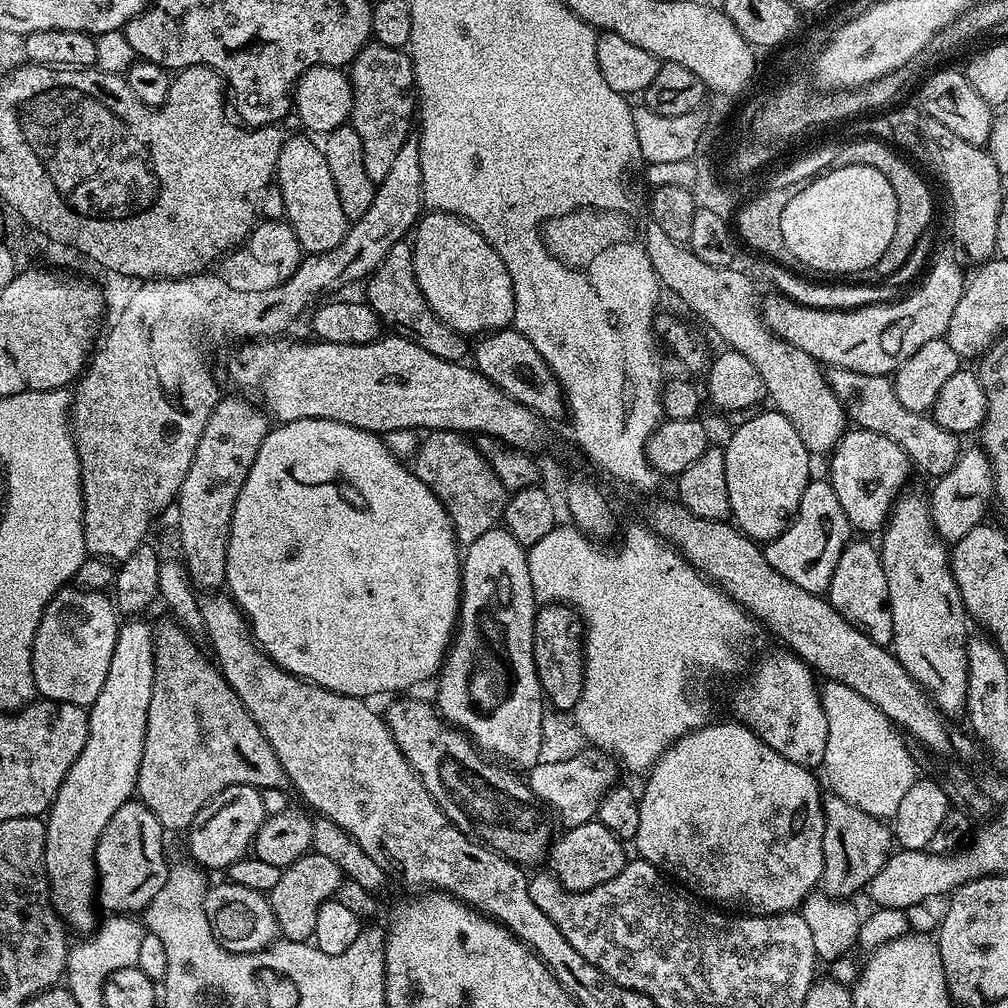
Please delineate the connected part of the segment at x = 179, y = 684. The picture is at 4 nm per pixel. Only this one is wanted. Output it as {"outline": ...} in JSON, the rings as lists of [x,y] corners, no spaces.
{"outline":[[[171,618],[155,625],[156,673],[146,718],[146,742],[142,750],[142,766],[138,770],[136,796],[158,818],[169,833],[188,829],[198,810],[210,798],[222,794],[226,786],[254,786],[262,789],[289,787],[288,775],[278,762],[270,742],[262,734],[258,722],[249,714],[236,691],[226,682],[224,673],[214,663],[213,657],[195,644],[193,633]]]}

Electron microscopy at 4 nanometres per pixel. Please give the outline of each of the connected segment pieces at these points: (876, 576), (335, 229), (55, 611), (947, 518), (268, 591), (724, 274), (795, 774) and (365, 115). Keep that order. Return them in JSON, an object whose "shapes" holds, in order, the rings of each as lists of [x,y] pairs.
{"shapes":[[[[849,539],[847,546],[842,550],[838,566],[834,566],[826,599],[834,606],[834,610],[838,610],[838,614],[842,614],[842,618],[846,618],[846,622],[862,630],[866,638],[888,646],[892,643],[892,609],[888,607],[886,570],[880,561],[877,545],[868,540],[871,539]]],[[[289,135],[285,139],[278,154],[274,180],[277,185],[280,183],[280,200],[284,203],[286,221],[297,235],[303,251],[311,254],[334,250],[334,246],[338,246],[338,242],[342,242],[342,238],[347,234],[350,221],[342,210],[342,202],[338,202],[338,190],[334,186],[334,177],[330,175],[330,166],[326,166],[323,147],[317,141],[315,144],[314,141],[307,140],[312,139],[307,135],[304,136]]],[[[65,586],[46,606],[42,622],[34,634],[32,647],[32,669],[37,693],[45,700],[57,700],[63,704],[91,706],[106,686],[106,673],[110,671],[110,658],[114,658],[114,642],[121,621],[116,620],[118,609],[104,592],[92,592],[79,586]]],[[[965,447],[961,451],[954,466],[944,476],[935,481],[930,495],[930,507],[932,509],[932,521],[940,539],[945,542],[960,540],[974,526],[985,523],[988,512],[988,499],[994,496],[992,483],[992,464],[988,456],[979,447]]],[[[295,420],[295,421],[294,421],[294,422],[290,422],[290,423],[289,423],[289,424],[280,424],[280,425],[279,425],[279,426],[276,426],[276,427],[273,427],[273,428],[272,428],[272,429],[271,429],[271,431],[269,431],[269,434],[268,434],[268,437],[266,437],[266,439],[264,439],[264,444],[263,444],[263,446],[262,446],[262,447],[260,447],[260,449],[259,449],[259,450],[258,450],[258,454],[257,454],[257,455],[256,455],[256,457],[255,457],[255,458],[254,458],[254,466],[250,466],[250,474],[249,474],[249,475],[248,475],[248,477],[247,477],[247,478],[246,478],[246,482],[245,482],[245,483],[244,483],[244,485],[243,485],[243,486],[242,486],[242,494],[238,494],[238,502],[234,502],[234,514],[233,514],[233,515],[232,515],[232,533],[231,533],[231,534],[230,534],[230,538],[229,538],[229,539],[228,539],[228,553],[227,553],[227,554],[226,554],[226,588],[227,588],[227,591],[228,591],[228,592],[229,592],[229,593],[230,593],[230,595],[231,595],[231,597],[232,597],[232,599],[233,599],[233,600],[235,600],[235,601],[236,601],[236,605],[238,605],[238,606],[239,606],[239,608],[240,608],[240,610],[241,610],[241,612],[243,612],[243,614],[244,614],[244,618],[245,618],[245,620],[247,620],[247,621],[248,621],[248,627],[249,627],[249,629],[250,629],[250,631],[251,631],[251,634],[252,634],[252,638],[253,638],[253,640],[255,640],[255,641],[256,641],[256,643],[257,643],[257,644],[259,644],[259,646],[260,646],[260,649],[262,649],[262,650],[263,650],[263,651],[264,651],[264,652],[265,652],[265,653],[266,653],[266,654],[267,654],[267,656],[268,656],[268,657],[269,657],[269,658],[270,658],[270,659],[272,659],[272,660],[273,660],[273,661],[274,661],[274,663],[276,663],[276,665],[277,665],[277,666],[278,666],[278,667],[280,667],[280,668],[281,668],[281,669],[282,669],[282,670],[286,670],[286,671],[287,671],[287,672],[289,672],[289,673],[290,673],[290,674],[294,674],[294,675],[295,675],[295,676],[299,676],[299,677],[300,677],[300,679],[301,679],[301,680],[308,680],[308,681],[310,681],[310,683],[311,683],[311,684],[317,684],[317,685],[318,685],[318,686],[322,686],[322,687],[323,687],[323,688],[325,688],[325,689],[326,689],[326,690],[330,690],[330,691],[331,691],[331,692],[337,692],[337,693],[338,693],[338,694],[346,694],[346,695],[347,695],[347,696],[358,696],[358,697],[361,697],[361,698],[373,698],[373,697],[372,697],[372,696],[376,696],[376,695],[378,695],[378,694],[379,694],[379,692],[396,692],[396,693],[392,693],[392,694],[400,694],[400,693],[403,693],[403,692],[400,692],[400,691],[402,691],[402,690],[403,690],[403,688],[408,688],[408,687],[410,687],[410,686],[411,686],[411,684],[420,684],[420,683],[422,683],[422,682],[423,682],[423,680],[428,680],[428,679],[430,679],[430,678],[431,678],[431,676],[432,676],[432,679],[433,679],[433,677],[435,677],[435,676],[436,676],[436,675],[437,675],[437,673],[439,673],[439,671],[440,671],[440,669],[441,669],[441,667],[442,667],[442,661],[443,661],[443,659],[444,659],[444,657],[445,657],[445,656],[447,656],[447,655],[448,655],[448,650],[449,650],[449,648],[451,648],[451,646],[452,646],[452,638],[453,638],[453,635],[454,635],[454,633],[455,633],[455,630],[456,630],[456,621],[457,621],[457,619],[458,619],[458,617],[459,617],[459,614],[460,614],[460,566],[461,566],[461,563],[462,563],[462,556],[461,556],[461,553],[460,553],[460,552],[459,552],[459,551],[458,551],[458,541],[457,541],[457,539],[456,539],[456,535],[455,535],[455,534],[454,534],[454,530],[453,530],[453,529],[452,529],[452,523],[451,523],[451,522],[450,522],[450,518],[449,518],[449,517],[448,517],[448,512],[447,512],[447,511],[446,511],[446,510],[445,510],[445,508],[444,508],[444,507],[443,507],[443,506],[442,506],[442,502],[441,502],[441,501],[440,501],[440,500],[439,500],[439,498],[438,498],[438,497],[436,497],[436,496],[435,496],[435,495],[434,495],[434,493],[433,493],[433,492],[431,492],[431,491],[430,491],[430,490],[429,490],[429,488],[428,488],[428,487],[427,487],[427,486],[426,486],[426,482],[422,482],[422,481],[421,481],[421,480],[420,480],[420,479],[419,479],[419,478],[418,478],[418,477],[417,477],[417,476],[416,476],[416,474],[415,474],[415,471],[413,471],[413,469],[412,469],[412,468],[411,468],[411,467],[409,467],[409,465],[408,465],[408,464],[407,464],[407,463],[404,463],[404,462],[401,462],[401,461],[399,461],[399,460],[397,460],[397,459],[396,459],[396,457],[394,457],[394,456],[392,456],[392,455],[391,455],[391,454],[390,454],[390,450],[389,450],[389,449],[388,449],[388,447],[386,447],[386,445],[384,445],[384,442],[383,442],[383,439],[381,439],[381,437],[380,437],[380,436],[379,436],[379,435],[377,435],[377,433],[374,433],[374,432],[367,432],[367,431],[366,431],[366,430],[362,430],[362,429],[361,429],[361,428],[355,428],[355,427],[354,427],[354,426],[350,426],[350,425],[349,425],[349,424],[343,424],[343,423],[342,423],[342,422],[334,422],[334,421],[333,421],[333,420]]],[[[649,223],[647,227],[648,229],[645,227],[642,232],[646,254],[650,254],[650,266],[654,266],[654,274],[660,279],[661,285],[667,291],[669,288],[698,319],[705,320],[728,343],[725,345],[731,351],[742,354],[742,358],[750,358],[750,363],[762,374],[762,382],[768,391],[767,399],[772,400],[771,407],[781,412],[790,422],[790,426],[798,430],[798,438],[802,438],[809,453],[831,453],[849,427],[849,416],[844,411],[842,402],[835,396],[834,390],[828,385],[825,369],[817,364],[814,358],[810,358],[806,350],[786,342],[770,331],[768,321],[762,315],[761,297],[759,295],[756,297],[756,288],[752,285],[755,284],[753,277],[728,267],[710,266],[710,262],[702,262],[702,258],[695,256],[691,248],[670,238],[670,234],[662,231],[662,226]]],[[[709,722],[702,728],[695,728],[694,731],[687,732],[681,740],[675,740],[647,773],[648,781],[644,784],[644,793],[641,791],[638,796],[640,801],[638,822],[640,825],[634,847],[640,851],[637,852],[639,859],[645,860],[647,864],[652,864],[658,869],[663,869],[677,881],[684,880],[683,887],[689,893],[699,894],[712,906],[723,906],[725,909],[735,910],[740,914],[751,912],[775,914],[799,909],[803,901],[821,883],[820,875],[824,869],[824,855],[822,854],[824,800],[822,795],[820,796],[820,784],[812,776],[814,776],[813,769],[803,768],[794,762],[787,761],[782,754],[771,749],[746,723],[715,724],[715,722]]],[[[375,42],[365,44],[350,65],[352,82],[352,115],[350,127],[362,138],[362,158],[369,178],[379,182],[390,174],[390,166],[398,150],[410,138],[414,128],[414,113],[418,108],[416,75],[412,58],[407,51],[382,46]]]]}

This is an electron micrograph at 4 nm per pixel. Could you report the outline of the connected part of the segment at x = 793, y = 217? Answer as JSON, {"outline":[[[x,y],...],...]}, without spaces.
{"outline":[[[841,163],[797,187],[780,215],[787,255],[816,272],[867,273],[886,254],[894,222],[898,222],[894,189],[882,170],[865,164]]]}

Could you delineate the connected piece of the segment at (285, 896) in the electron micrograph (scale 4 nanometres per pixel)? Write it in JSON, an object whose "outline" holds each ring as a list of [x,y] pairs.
{"outline":[[[309,850],[290,867],[283,869],[278,878],[278,886],[274,886],[270,894],[279,935],[299,944],[311,941],[318,910],[337,895],[341,883],[342,873],[338,865],[326,858],[326,854],[315,850]]]}

